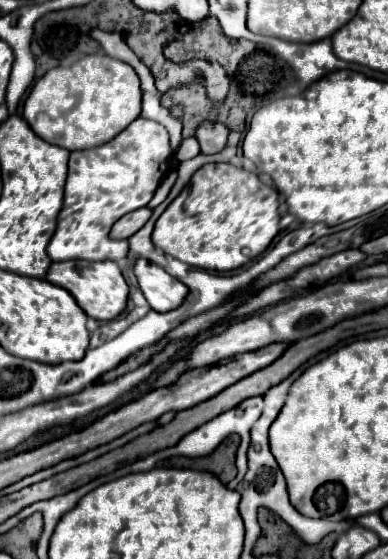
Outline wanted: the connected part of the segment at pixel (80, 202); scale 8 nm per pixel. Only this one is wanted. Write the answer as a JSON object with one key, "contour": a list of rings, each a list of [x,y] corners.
{"contour":[[[136,118],[116,138],[98,148],[70,152],[64,204],[58,214],[58,228],[46,248],[48,256],[54,262],[124,260],[128,256],[128,242],[110,240],[108,232],[120,216],[138,210],[152,200],[162,176],[170,170],[170,156],[172,148],[166,128],[144,118]]]}

